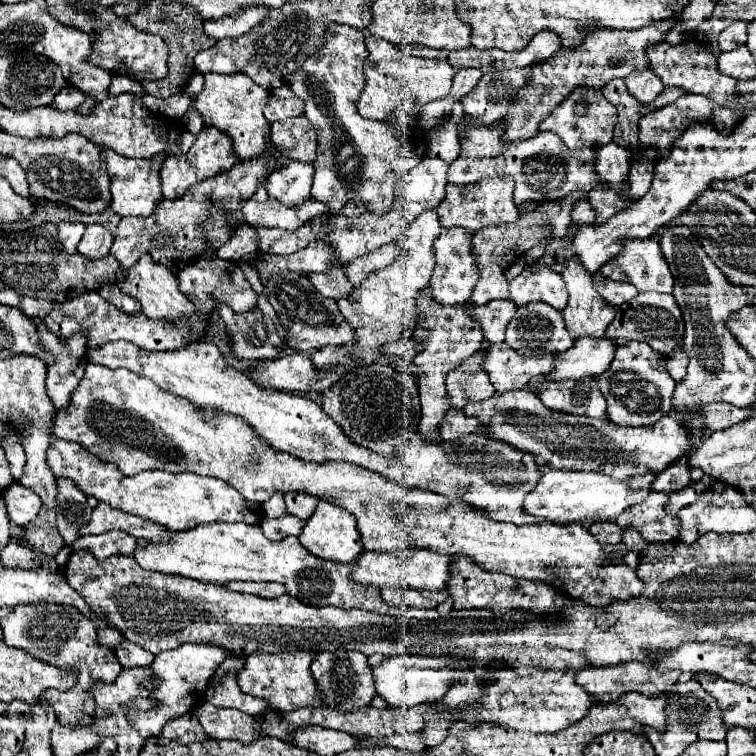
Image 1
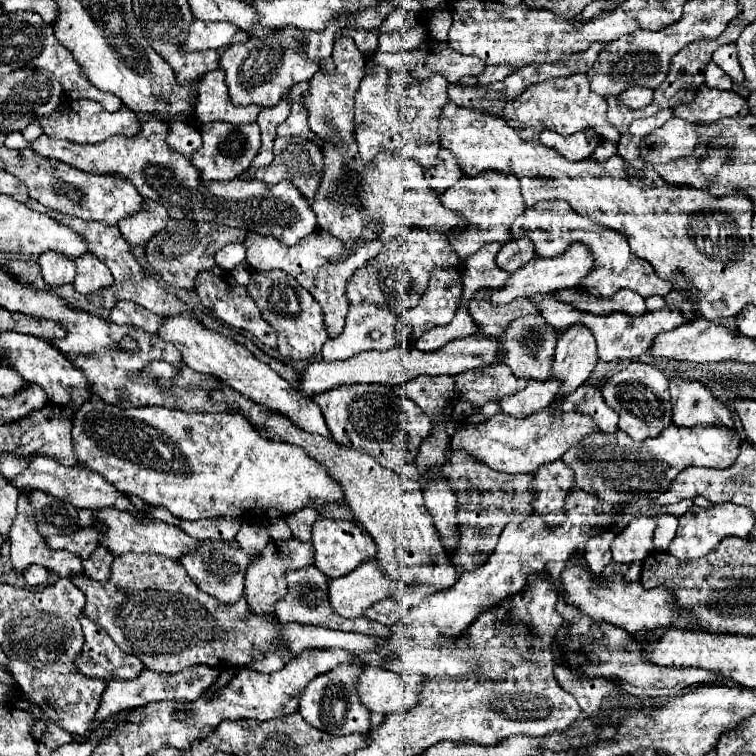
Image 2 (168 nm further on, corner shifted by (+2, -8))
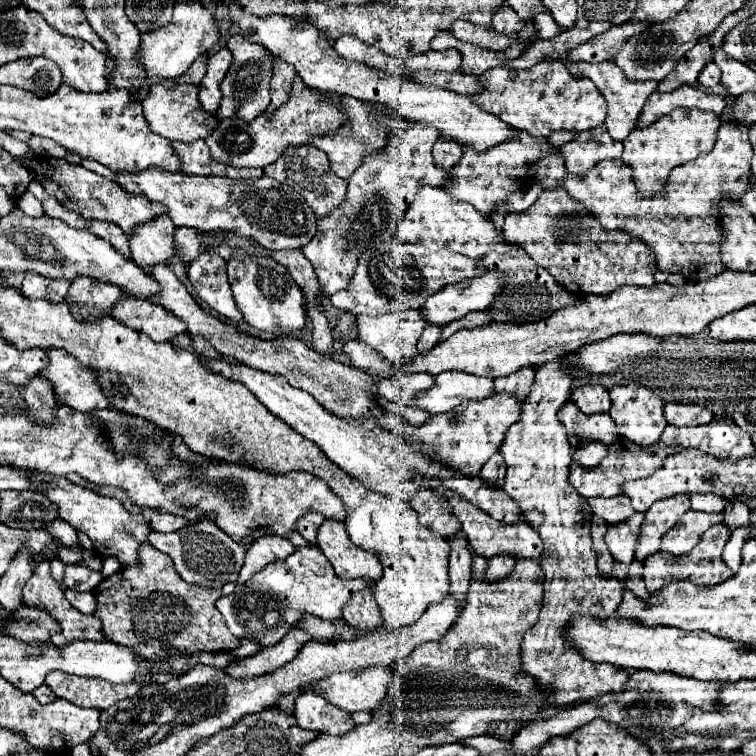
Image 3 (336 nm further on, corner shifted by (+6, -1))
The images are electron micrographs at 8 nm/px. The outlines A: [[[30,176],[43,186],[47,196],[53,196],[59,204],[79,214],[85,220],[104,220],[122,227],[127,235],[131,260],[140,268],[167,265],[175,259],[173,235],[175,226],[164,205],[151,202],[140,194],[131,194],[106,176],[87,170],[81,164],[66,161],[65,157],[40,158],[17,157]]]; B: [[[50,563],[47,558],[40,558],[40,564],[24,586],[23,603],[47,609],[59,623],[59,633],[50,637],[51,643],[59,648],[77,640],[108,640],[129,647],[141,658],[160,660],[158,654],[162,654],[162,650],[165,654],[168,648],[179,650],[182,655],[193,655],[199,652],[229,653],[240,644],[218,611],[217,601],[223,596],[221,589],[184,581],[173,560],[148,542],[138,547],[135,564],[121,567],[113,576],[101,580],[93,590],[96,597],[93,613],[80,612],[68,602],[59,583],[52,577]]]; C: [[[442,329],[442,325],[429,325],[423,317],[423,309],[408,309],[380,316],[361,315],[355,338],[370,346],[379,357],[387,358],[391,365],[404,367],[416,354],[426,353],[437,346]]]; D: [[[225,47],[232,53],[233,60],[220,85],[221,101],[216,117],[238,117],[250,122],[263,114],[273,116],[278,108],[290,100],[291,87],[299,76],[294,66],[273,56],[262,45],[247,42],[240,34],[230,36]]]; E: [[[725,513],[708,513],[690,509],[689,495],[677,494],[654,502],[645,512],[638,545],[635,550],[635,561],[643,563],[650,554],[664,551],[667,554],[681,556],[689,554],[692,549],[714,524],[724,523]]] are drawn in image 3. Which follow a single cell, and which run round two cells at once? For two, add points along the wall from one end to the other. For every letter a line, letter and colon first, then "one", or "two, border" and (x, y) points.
A: two, border (166, 214), (138, 224), (126, 234)
B: two, border (92, 614), (101, 621), (101, 630), (105, 639)
C: two, border (428, 324), (417, 339), (416, 349), (418, 353)
D: two, border (274, 56), (272, 75), (269, 82), (270, 101), (265, 107), (264, 113)
E: two, border (689, 509), (660, 539), (659, 550)

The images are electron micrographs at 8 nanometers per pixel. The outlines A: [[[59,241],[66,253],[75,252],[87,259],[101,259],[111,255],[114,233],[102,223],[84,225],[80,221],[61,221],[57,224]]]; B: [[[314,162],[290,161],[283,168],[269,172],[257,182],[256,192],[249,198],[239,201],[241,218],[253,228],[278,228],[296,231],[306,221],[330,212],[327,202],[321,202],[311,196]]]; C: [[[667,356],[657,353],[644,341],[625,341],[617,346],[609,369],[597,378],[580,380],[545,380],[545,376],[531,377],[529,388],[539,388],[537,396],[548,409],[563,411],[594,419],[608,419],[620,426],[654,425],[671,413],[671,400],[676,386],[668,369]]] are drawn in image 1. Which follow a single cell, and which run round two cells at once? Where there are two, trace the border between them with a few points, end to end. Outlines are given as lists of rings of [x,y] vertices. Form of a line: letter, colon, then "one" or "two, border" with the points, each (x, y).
A: two, border (85, 226), (76, 245), (77, 251)
B: two, border (268, 177), (264, 185), (267, 192), (287, 205), (298, 204), (310, 196)
C: two, border (597, 378), (597, 387), (606, 401), (607, 417)

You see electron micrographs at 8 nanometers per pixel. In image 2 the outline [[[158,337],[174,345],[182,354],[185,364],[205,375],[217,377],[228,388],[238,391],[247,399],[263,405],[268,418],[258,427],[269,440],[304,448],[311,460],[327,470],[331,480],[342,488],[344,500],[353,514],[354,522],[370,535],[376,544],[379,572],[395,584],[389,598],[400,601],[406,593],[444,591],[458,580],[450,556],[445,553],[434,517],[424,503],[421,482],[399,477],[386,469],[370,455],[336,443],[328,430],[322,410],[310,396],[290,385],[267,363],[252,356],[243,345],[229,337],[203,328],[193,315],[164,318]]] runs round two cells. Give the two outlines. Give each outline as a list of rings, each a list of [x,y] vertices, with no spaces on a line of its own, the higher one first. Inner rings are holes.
[[[193,315],[164,318],[161,330],[157,334],[162,340],[168,341],[180,351],[182,360],[193,371],[217,377],[219,381],[226,383],[228,388],[238,391],[247,399],[263,405],[266,409],[279,411],[292,421],[295,428],[305,433],[333,439],[322,410],[314,404],[310,396],[304,395],[298,387],[290,385],[286,379],[271,369],[270,365],[252,356],[243,345],[235,343],[234,340],[230,340],[221,333],[203,328]]]
[[[267,408],[268,418],[258,427],[269,440],[297,445],[304,448],[311,460],[327,470],[331,480],[342,488],[344,500],[353,514],[354,522],[370,535],[376,544],[376,561],[379,572],[395,584],[389,598],[400,601],[406,593],[444,591],[458,580],[450,556],[445,553],[434,517],[424,503],[421,482],[399,477],[392,469],[386,469],[370,455],[349,449],[333,439],[305,433],[295,428],[292,421],[275,409]]]

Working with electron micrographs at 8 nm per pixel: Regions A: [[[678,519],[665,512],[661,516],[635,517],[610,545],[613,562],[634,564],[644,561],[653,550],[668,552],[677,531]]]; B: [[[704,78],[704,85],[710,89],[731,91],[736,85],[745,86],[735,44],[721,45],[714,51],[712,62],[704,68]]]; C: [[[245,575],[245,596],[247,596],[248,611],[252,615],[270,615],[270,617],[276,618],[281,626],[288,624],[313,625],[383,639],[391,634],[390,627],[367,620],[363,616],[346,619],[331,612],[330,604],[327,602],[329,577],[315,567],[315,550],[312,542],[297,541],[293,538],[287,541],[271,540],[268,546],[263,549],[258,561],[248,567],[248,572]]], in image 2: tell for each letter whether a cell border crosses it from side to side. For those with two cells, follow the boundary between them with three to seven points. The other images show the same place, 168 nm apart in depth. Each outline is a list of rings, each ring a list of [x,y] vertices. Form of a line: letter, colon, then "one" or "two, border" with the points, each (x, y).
A: two, border (655, 516), (656, 525), (652, 536), (652, 546), (654, 549)
B: two, border (712, 62), (724, 73), (735, 85)
C: two, border (314, 566), (289, 571), (284, 576), (288, 592), (274, 605), (275, 617)

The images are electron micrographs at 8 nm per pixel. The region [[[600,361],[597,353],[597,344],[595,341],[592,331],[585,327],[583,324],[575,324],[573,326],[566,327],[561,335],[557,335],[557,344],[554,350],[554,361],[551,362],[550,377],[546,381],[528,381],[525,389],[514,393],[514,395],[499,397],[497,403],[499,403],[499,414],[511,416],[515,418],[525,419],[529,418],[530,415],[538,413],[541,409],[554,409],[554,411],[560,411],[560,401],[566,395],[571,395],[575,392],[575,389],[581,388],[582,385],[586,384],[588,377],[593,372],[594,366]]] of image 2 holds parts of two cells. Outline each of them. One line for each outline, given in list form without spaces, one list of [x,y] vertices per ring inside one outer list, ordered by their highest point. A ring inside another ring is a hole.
[[[585,325],[566,327],[561,335],[557,335],[549,378],[559,382],[559,390],[550,409],[560,411],[562,398],[586,384],[598,361],[595,337]]]
[[[550,378],[546,381],[528,381],[525,389],[518,393],[499,397],[499,414],[520,419],[529,418],[552,405],[558,390],[559,382]]]

